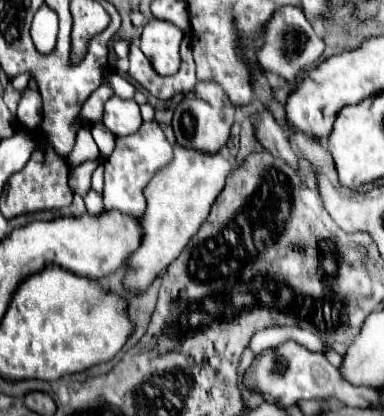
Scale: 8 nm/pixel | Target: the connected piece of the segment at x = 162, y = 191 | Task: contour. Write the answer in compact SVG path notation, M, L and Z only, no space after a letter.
M179 144L173 146L173 160L161 168L145 188L147 210L141 216L143 242L127 262L129 272L125 276L125 286L129 290L145 290L149 282L181 254L191 236L209 216L231 168L233 164L225 150L219 150L217 154L201 154L199 150L183 148Z

